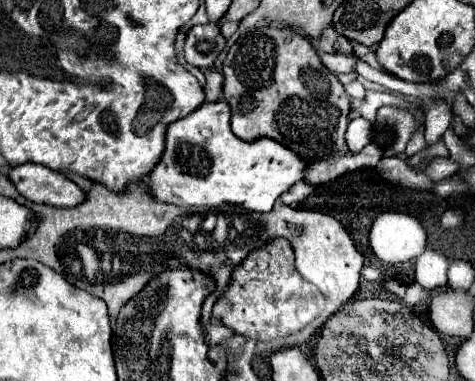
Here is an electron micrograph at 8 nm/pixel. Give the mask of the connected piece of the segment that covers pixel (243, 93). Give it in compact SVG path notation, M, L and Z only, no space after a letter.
M265 26L241 36L227 52L223 78L223 98L231 106L233 132L241 140L269 136L281 144L289 144L287 148L309 162L309 184L323 184L345 172L375 168L381 160L383 150L374 142L359 154L349 154L345 146L349 96L337 76L323 66L313 44L299 32Z

